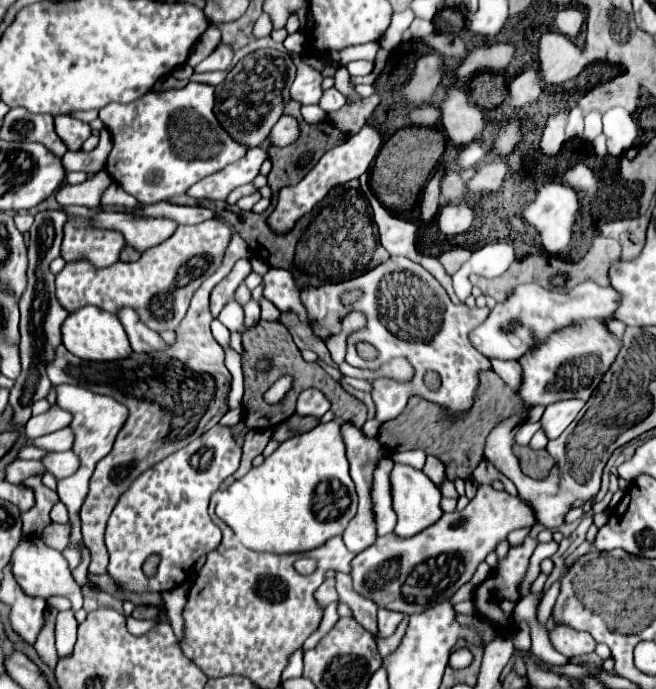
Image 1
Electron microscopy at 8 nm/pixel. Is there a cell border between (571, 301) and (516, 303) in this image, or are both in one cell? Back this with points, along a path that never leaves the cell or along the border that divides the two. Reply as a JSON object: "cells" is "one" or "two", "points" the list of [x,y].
{"cells":"one","points":[[544,308]]}

